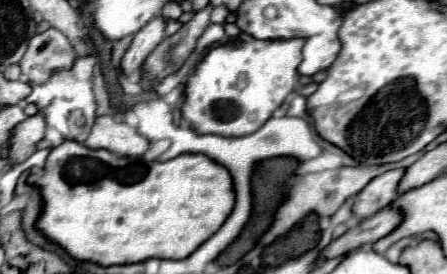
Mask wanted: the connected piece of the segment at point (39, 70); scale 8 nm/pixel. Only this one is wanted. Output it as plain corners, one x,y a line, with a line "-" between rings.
48,29
30,39
30,47
20,61
22,75
30,83
46,83
52,73
70,69
76,61
78,53
66,35
58,29

